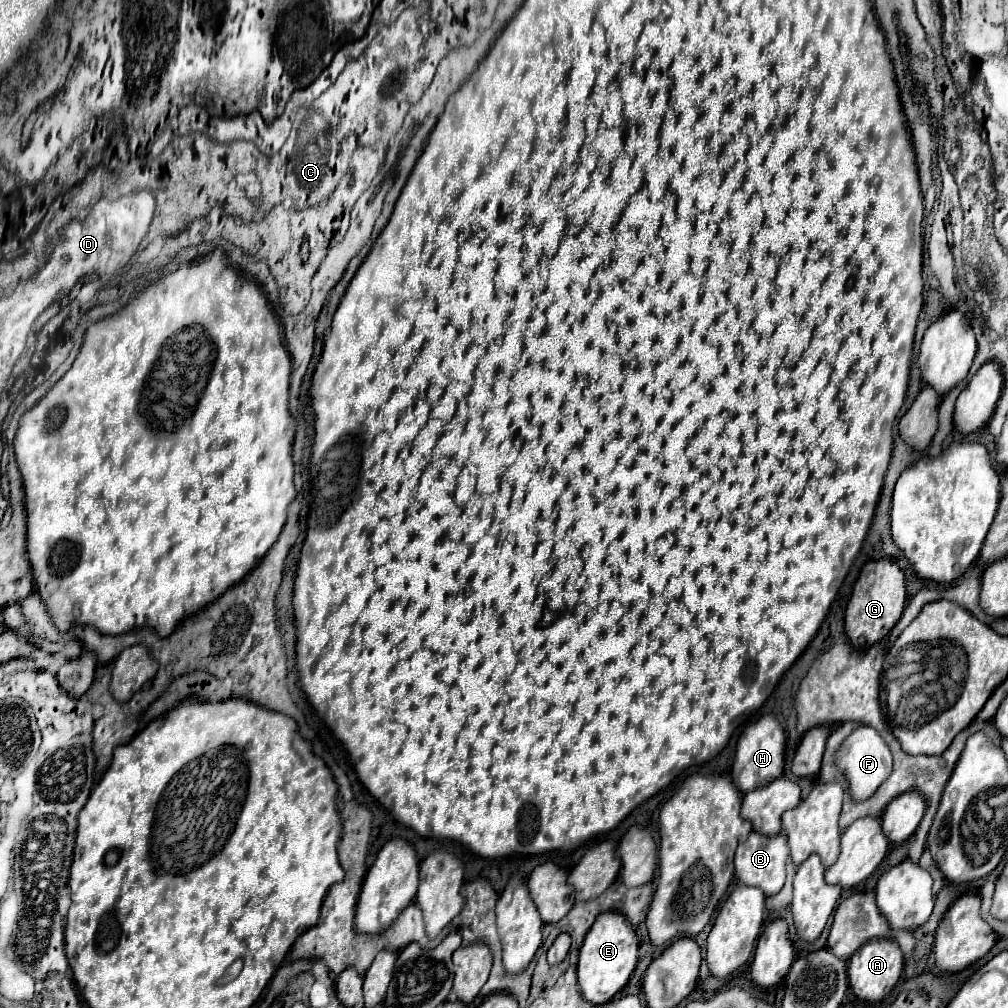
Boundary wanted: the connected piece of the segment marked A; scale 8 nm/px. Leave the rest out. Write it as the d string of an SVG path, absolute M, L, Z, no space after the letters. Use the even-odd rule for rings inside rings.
M870 939L848 961L850 987L864 1001L874 1001L874 1003L882 1001L892 991L896 981L900 979L902 967L904 967L902 951L900 951L896 941L892 941L892 939Z

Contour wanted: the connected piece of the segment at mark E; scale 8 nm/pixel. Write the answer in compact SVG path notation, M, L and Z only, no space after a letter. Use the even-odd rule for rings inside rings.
M602 911L590 931L586 933L586 939L580 947L580 959L578 959L578 985L586 999L590 999L594 1005L602 1005L610 1001L630 979L632 971L638 963L638 937L634 925L628 921L626 915L618 911Z

